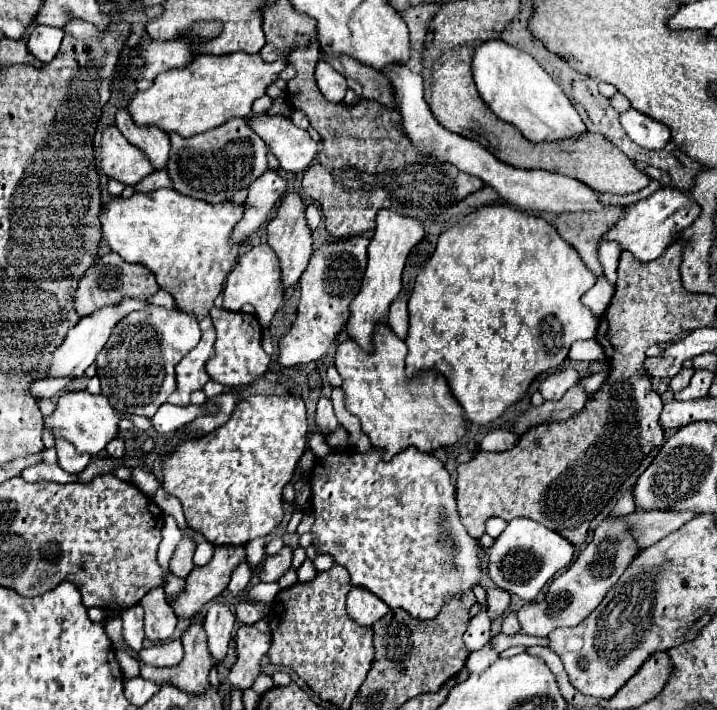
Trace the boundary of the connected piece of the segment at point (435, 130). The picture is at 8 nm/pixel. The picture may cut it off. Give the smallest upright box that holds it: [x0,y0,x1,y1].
[385,64,603,214]

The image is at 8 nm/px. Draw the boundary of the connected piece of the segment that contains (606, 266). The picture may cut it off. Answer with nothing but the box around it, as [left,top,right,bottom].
[599,240,621,286]

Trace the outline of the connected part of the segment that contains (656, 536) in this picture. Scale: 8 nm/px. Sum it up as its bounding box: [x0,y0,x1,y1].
[627,510,699,548]

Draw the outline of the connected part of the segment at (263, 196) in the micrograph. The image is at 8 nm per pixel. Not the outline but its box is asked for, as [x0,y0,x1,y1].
[233,170,287,242]

